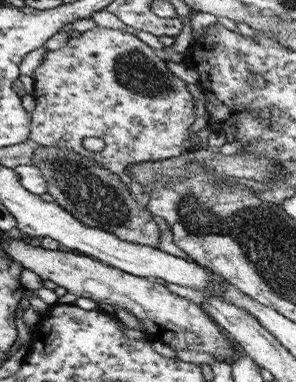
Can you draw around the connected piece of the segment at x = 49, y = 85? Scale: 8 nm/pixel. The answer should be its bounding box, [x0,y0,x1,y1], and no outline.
[28,28,195,174]

